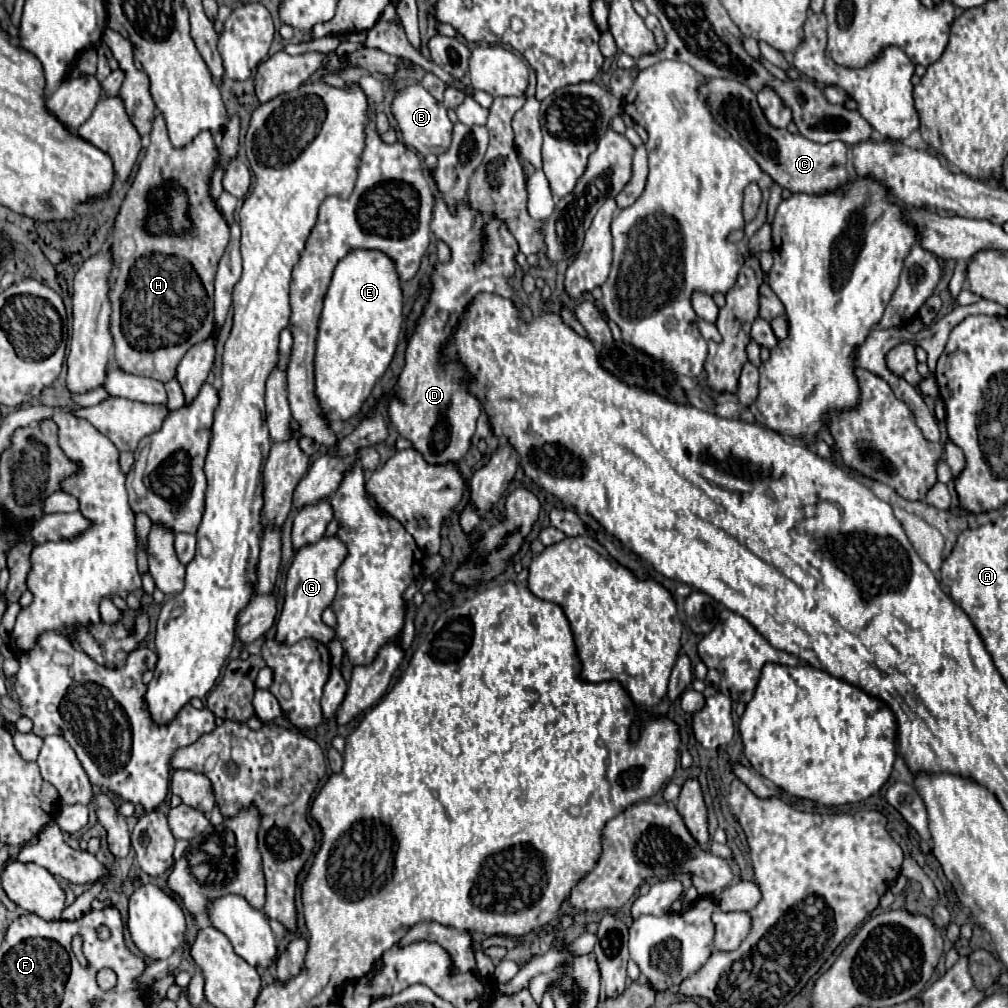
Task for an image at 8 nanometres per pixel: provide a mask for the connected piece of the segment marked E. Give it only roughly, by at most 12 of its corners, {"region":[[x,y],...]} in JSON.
{"region":[[341,259],[325,295],[315,397],[359,415],[393,359],[393,261]]}

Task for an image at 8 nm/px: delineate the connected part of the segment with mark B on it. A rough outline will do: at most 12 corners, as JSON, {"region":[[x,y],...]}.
{"region":[[423,85],[391,103],[403,143],[421,155],[451,145],[447,109]]}

